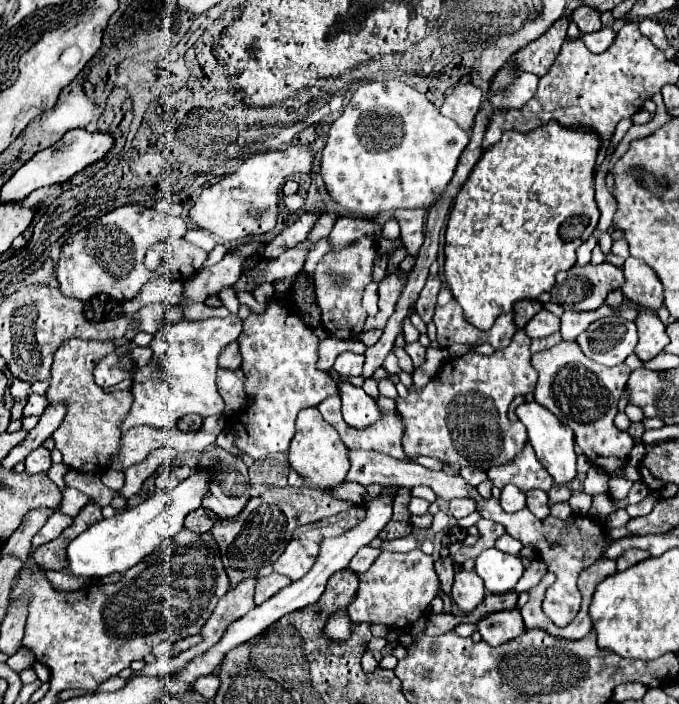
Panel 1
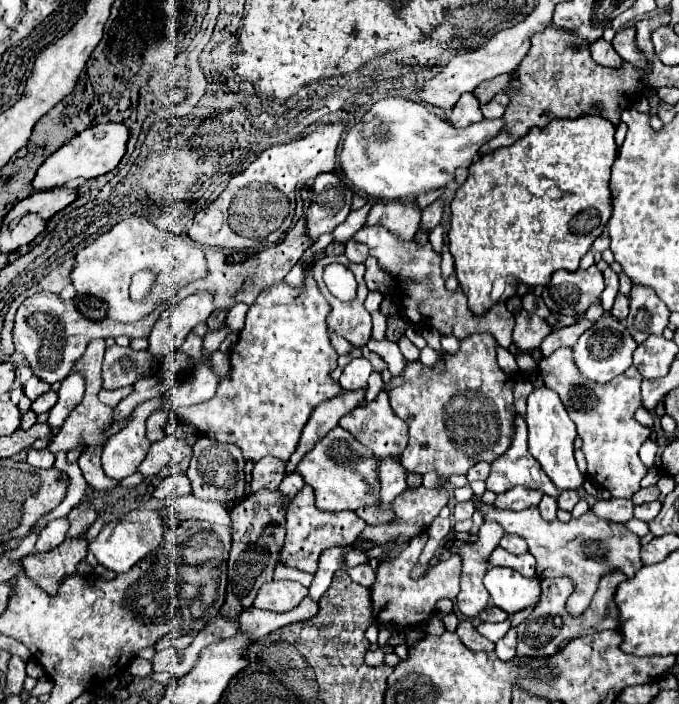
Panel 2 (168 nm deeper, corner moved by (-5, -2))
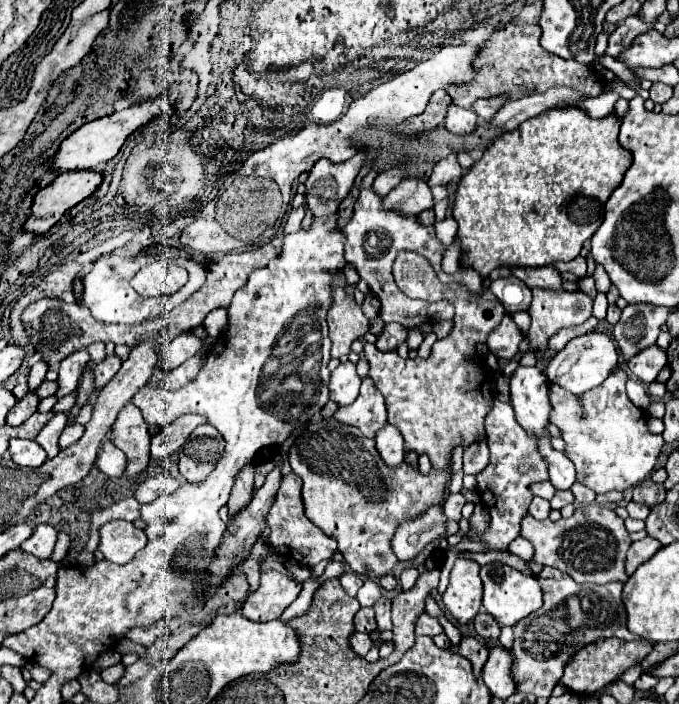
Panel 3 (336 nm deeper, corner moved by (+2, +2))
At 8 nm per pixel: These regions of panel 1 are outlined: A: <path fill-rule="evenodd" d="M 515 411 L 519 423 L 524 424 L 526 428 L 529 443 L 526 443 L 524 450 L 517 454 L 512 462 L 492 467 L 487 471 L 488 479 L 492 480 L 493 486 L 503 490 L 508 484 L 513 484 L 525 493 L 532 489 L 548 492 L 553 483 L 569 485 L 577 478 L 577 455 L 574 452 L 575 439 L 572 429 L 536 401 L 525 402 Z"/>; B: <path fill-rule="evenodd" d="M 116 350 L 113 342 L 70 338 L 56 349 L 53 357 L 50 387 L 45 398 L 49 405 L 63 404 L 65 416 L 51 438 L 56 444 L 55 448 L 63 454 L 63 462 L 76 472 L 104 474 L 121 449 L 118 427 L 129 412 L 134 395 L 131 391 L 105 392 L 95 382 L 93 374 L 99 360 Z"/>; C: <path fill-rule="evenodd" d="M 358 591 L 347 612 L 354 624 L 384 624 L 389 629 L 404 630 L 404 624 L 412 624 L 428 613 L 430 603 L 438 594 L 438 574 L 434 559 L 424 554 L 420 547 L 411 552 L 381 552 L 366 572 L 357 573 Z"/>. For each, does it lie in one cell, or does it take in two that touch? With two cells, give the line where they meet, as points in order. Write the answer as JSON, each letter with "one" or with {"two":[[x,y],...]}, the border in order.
{"A":{"two":[[529,442],[535,458],[554,482]]},"B":"one","C":"one"}

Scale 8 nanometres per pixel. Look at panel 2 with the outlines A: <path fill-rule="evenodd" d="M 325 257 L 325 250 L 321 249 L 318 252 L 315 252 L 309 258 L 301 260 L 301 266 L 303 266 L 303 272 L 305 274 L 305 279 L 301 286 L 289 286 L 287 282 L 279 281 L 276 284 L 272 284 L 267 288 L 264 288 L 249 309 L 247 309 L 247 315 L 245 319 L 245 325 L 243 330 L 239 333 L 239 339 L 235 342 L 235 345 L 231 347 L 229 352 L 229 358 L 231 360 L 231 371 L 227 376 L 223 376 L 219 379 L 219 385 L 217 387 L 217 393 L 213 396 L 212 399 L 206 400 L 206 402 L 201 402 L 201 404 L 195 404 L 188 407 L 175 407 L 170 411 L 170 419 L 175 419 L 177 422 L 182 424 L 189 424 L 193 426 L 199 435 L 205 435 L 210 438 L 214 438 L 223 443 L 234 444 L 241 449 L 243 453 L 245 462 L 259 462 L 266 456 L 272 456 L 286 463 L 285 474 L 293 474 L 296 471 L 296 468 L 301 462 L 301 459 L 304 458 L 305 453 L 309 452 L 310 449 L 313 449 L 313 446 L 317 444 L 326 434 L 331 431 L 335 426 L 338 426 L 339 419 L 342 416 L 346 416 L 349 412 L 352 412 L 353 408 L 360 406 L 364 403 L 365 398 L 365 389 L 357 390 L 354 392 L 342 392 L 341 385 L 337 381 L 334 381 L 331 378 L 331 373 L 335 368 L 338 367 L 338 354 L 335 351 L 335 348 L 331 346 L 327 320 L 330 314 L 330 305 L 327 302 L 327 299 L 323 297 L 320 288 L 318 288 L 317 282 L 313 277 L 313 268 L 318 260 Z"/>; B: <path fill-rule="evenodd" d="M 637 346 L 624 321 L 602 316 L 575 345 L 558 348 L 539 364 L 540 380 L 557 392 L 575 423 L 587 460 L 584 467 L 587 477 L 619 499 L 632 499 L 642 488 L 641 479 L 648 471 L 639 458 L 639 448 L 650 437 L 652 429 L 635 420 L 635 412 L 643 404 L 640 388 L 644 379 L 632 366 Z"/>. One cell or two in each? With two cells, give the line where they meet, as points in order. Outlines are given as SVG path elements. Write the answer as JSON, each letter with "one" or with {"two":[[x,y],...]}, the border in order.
{"A":{"two":[[342,392],[321,401],[312,410],[302,427],[296,446],[286,462]]},"B":{"two":[[572,347],[571,357],[576,369],[593,383],[606,383],[631,366]]}}

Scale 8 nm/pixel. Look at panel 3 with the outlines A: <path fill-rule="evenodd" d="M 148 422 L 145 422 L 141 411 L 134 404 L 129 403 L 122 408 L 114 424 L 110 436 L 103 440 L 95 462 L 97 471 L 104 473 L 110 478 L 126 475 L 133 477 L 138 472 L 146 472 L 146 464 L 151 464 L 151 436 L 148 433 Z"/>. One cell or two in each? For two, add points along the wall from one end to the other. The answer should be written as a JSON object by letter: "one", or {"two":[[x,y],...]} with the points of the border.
{"A":{"two":[[110,436],[109,439],[127,457],[127,464],[123,470],[124,474]]}}

